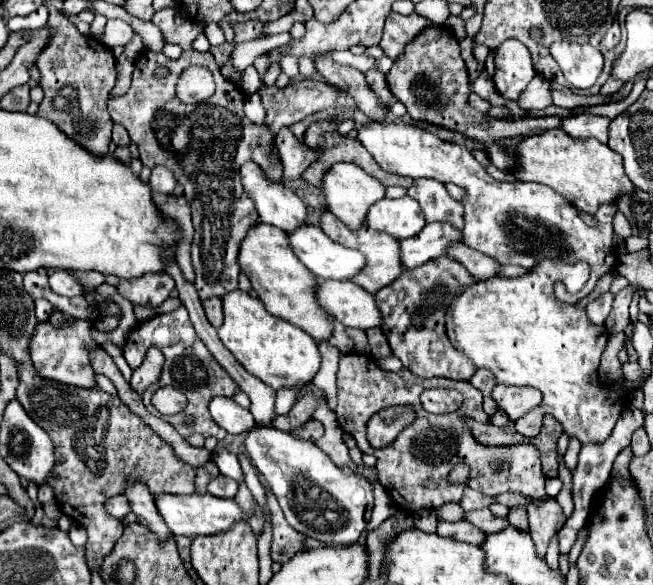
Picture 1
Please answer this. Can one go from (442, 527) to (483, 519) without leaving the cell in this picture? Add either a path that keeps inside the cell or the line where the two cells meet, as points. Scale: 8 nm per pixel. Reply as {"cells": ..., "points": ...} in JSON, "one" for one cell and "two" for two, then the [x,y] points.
{"cells":"two","points":[[463,519],[467,522],[470,522],[471,524],[474,524],[477,528],[479,528],[479,530],[481,530],[481,532],[484,532],[486,535]]}

